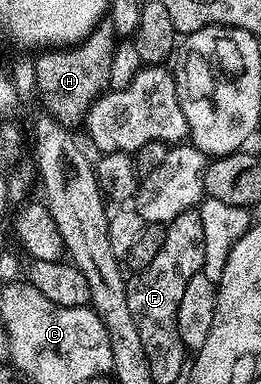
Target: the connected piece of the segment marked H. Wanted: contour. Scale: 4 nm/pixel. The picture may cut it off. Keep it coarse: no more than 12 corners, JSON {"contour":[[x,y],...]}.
{"contour":[[98,23],[34,60],[38,94],[64,125],[82,124],[110,88],[117,36]]}

